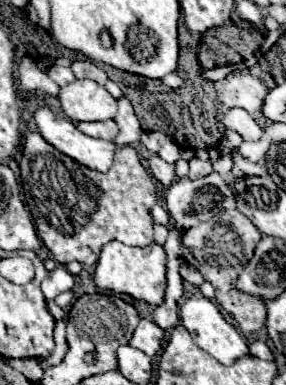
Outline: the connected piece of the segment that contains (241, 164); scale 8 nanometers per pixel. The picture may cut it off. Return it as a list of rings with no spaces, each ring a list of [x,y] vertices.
[[[239,152],[233,156],[233,178],[239,180],[239,178],[247,178],[247,176],[269,176],[267,174],[267,166],[263,162],[249,162],[245,160]]]

